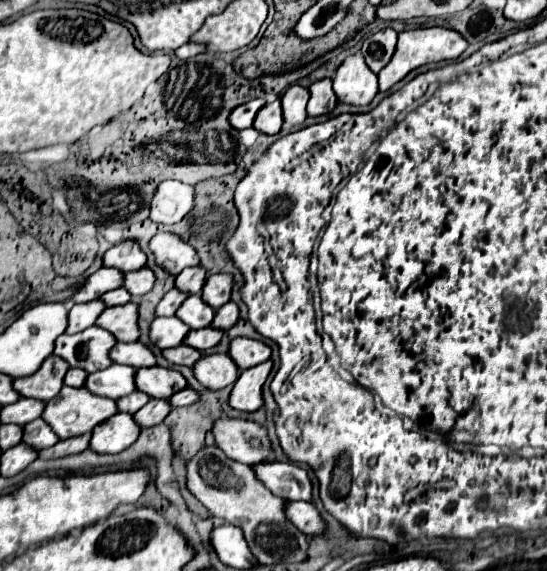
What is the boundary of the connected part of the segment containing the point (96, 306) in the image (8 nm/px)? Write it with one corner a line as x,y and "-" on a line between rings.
92,300
92,302
86,302
86,304
74,304
70,314
68,314
66,334
76,334
76,332
82,332
82,330
94,326
96,318
100,316
100,312
104,308
106,306
102,304
102,300

